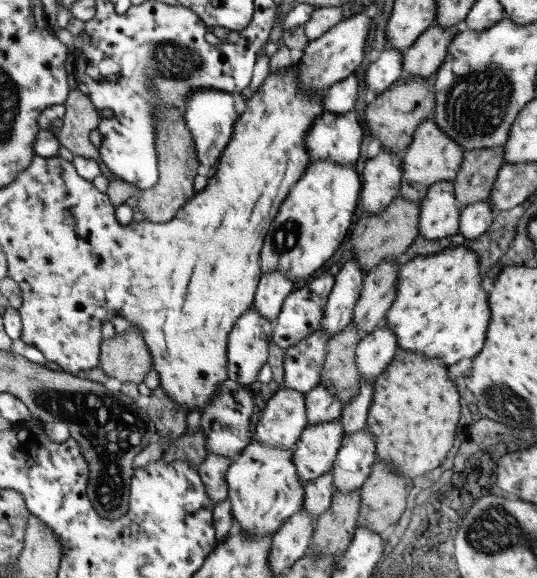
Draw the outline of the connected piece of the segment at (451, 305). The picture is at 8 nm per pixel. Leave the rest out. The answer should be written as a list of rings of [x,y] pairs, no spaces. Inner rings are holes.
[[[455,245],[432,255],[418,255],[398,267],[395,298],[386,310],[383,325],[389,326],[399,349],[410,349],[418,355],[437,357],[447,369],[482,349],[484,331],[488,327],[488,303],[486,293],[480,287],[481,272],[477,255],[468,245]]]

